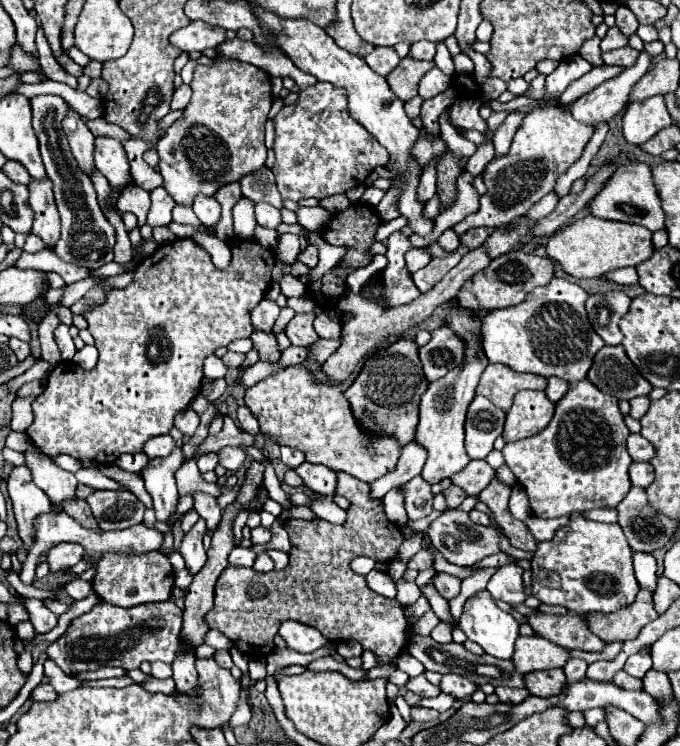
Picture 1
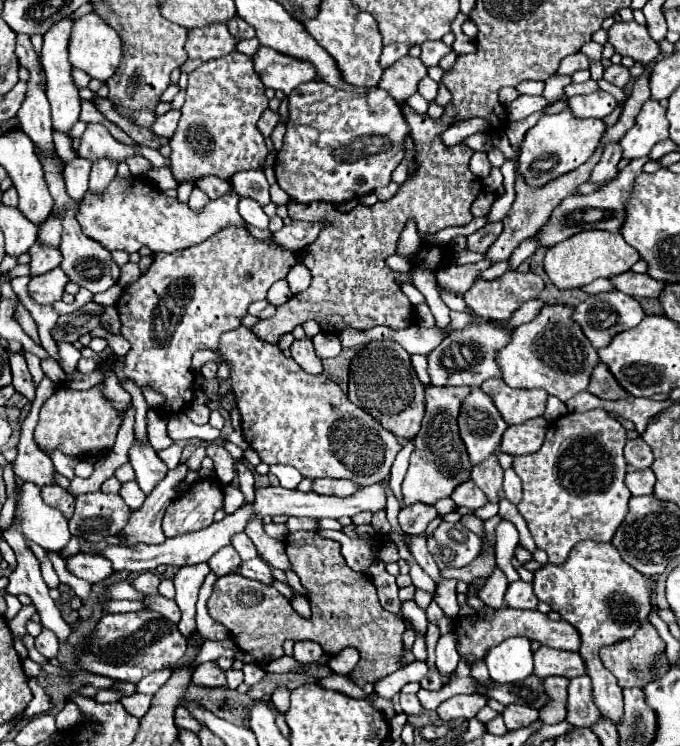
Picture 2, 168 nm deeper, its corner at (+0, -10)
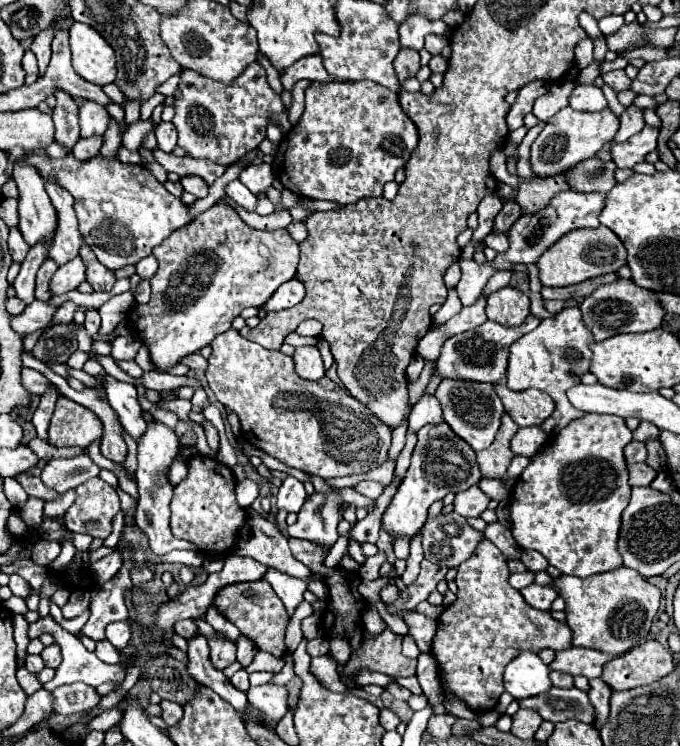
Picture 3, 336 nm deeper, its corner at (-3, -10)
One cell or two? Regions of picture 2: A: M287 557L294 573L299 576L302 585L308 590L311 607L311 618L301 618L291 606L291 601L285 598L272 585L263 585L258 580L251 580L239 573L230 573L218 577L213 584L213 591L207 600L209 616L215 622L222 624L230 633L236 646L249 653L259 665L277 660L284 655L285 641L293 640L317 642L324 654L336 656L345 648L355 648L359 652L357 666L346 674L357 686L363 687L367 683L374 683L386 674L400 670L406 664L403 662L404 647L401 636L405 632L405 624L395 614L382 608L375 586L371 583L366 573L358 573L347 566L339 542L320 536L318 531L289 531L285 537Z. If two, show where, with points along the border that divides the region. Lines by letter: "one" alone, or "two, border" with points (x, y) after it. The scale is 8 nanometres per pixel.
A: one

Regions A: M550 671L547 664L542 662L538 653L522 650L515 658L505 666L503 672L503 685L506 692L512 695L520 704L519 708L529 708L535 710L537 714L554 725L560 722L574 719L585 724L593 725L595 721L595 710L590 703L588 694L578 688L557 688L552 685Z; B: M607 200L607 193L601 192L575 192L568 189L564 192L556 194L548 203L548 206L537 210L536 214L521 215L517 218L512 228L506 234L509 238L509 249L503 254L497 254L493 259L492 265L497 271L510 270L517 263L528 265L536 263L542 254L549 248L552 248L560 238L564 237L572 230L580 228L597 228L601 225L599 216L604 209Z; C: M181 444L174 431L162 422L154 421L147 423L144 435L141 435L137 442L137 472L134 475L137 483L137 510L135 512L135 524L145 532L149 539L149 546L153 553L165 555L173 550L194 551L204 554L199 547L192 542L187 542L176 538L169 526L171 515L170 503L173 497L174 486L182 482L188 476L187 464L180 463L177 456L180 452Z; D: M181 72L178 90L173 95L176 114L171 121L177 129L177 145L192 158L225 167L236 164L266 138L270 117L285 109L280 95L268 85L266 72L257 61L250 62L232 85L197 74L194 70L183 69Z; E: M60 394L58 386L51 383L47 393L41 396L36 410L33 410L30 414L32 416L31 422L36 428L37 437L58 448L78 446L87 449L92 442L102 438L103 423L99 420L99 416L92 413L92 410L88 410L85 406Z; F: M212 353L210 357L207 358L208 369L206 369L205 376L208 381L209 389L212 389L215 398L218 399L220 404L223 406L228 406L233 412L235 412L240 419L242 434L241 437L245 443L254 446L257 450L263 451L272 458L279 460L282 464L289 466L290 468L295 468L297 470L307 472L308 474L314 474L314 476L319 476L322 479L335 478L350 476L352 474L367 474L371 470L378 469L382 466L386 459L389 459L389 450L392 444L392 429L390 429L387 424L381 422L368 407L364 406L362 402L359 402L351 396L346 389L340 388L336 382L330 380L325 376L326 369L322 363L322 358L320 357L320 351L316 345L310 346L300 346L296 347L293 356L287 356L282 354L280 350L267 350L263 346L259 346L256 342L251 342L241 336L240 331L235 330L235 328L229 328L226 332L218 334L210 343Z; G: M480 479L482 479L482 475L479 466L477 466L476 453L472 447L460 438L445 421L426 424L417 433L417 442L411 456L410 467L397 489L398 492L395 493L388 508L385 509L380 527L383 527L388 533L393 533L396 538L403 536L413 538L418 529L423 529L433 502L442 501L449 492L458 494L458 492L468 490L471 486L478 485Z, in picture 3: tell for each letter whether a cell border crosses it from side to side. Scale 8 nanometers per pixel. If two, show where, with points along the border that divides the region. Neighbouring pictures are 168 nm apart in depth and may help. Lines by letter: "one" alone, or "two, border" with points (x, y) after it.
A: two, border (552, 686), (546, 691), (522, 697), (518, 700)
B: one
C: two, border (176, 459), (171, 463), (168, 470), (168, 481), (173, 487)
D: one
E: two, border (60, 395), (55, 401), (52, 414), (48, 420), (46, 430), (48, 441)
F: two, border (291, 356), (295, 371), (302, 377), (309, 380), (317, 380), (324, 375)
G: one

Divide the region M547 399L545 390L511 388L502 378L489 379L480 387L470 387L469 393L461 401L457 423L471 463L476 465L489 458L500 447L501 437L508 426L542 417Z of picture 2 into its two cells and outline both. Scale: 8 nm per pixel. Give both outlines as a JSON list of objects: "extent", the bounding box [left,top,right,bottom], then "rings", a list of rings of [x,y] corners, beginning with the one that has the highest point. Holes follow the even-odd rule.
[{"extent":[480,378,548,426],"rings":[[[502,378],[489,379],[480,388],[491,396],[508,426],[542,417],[545,412],[548,399],[545,390],[511,388]]]},{"extent":[457,386,508,465],"rings":[[[477,386],[470,387],[461,401],[457,423],[461,440],[474,465],[484,462],[500,447],[501,437],[508,428],[491,396]]]}]

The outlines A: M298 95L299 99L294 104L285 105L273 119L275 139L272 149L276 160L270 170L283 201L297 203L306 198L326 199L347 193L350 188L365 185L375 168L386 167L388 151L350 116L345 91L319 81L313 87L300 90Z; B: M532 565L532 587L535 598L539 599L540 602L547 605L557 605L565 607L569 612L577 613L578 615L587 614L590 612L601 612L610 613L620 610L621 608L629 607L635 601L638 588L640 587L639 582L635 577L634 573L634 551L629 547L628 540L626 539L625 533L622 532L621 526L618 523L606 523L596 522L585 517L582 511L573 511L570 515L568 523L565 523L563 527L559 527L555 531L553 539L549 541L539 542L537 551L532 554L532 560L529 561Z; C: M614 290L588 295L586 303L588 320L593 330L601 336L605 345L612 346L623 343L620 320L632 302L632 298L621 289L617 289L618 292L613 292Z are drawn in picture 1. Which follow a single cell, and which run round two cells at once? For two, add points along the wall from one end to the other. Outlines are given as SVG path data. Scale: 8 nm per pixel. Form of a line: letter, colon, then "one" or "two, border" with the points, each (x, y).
A: one
B: one
C: one

